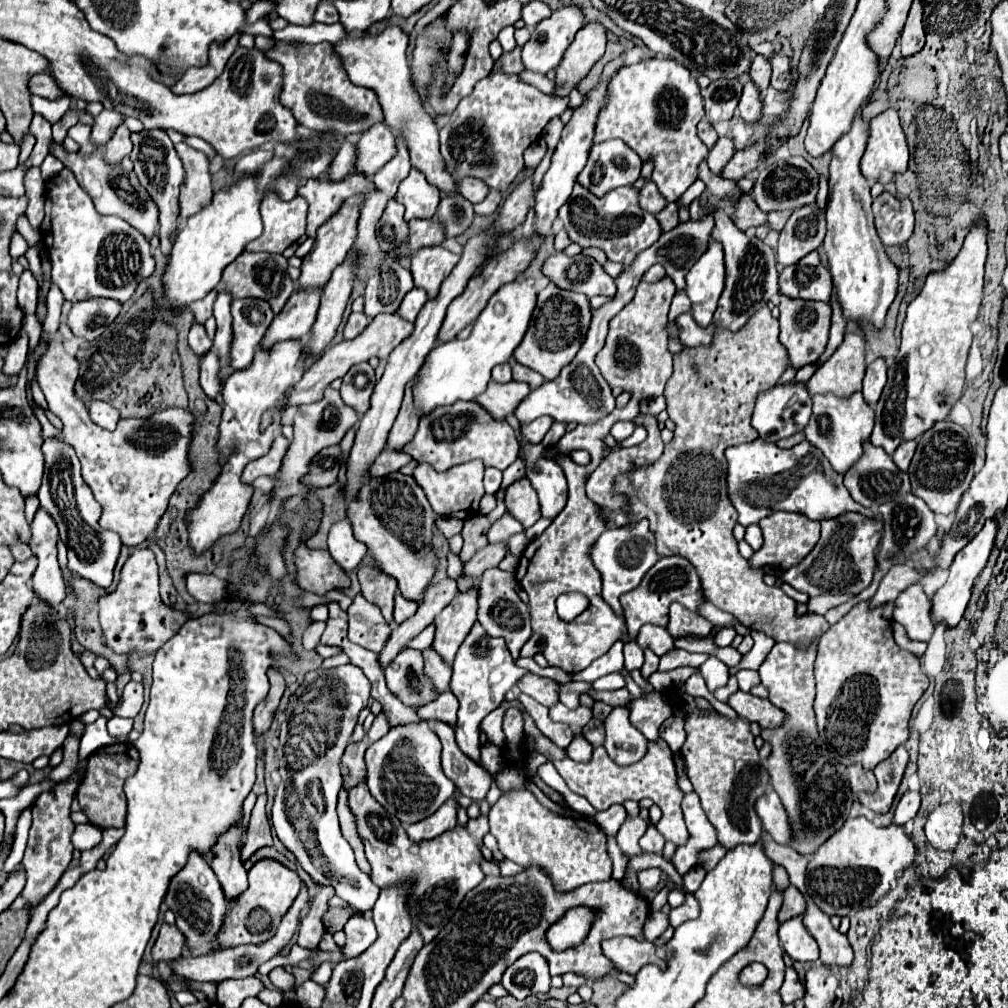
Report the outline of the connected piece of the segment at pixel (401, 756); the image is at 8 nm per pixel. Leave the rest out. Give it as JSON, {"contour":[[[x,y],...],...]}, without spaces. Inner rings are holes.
{"contour":[[[427,720],[393,726],[381,740],[373,742],[365,754],[369,792],[397,816],[403,824],[413,824],[431,816],[449,796],[453,796],[453,782],[445,778],[441,768],[441,742]]]}

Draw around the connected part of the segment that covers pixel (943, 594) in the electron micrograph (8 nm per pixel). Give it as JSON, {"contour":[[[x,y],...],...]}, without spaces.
{"contour":[[[989,518],[983,526],[983,530],[955,556],[953,564],[951,564],[951,572],[949,572],[949,578],[945,582],[943,588],[937,590],[937,594],[933,596],[933,608],[931,608],[931,616],[933,616],[933,622],[945,622],[947,626],[957,626],[959,620],[963,618],[963,612],[967,608],[967,602],[971,598],[971,588],[973,588],[973,580],[981,574],[981,568],[985,568],[987,564],[987,558],[995,546],[995,536],[997,536],[997,530],[999,530],[999,524],[997,524],[997,518]]]}

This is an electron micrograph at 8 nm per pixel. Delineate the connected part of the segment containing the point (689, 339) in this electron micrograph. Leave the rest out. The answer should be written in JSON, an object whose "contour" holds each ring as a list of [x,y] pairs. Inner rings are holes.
{"contour":[[[681,314],[677,318],[677,324],[681,328],[681,342],[685,346],[709,346],[711,340],[713,340],[713,334],[715,334],[715,324],[707,326],[707,328],[701,328],[691,314]]]}

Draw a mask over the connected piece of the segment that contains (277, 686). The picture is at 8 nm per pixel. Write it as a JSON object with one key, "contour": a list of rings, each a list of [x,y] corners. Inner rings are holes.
{"contour":[[[271,668],[269,670],[269,682],[271,682],[271,690],[269,690],[269,696],[255,708],[255,716],[253,716],[253,726],[255,726],[255,734],[261,736],[269,730],[271,722],[273,722],[273,714],[281,702],[281,696],[285,692],[285,682],[283,682],[283,676]]]}

